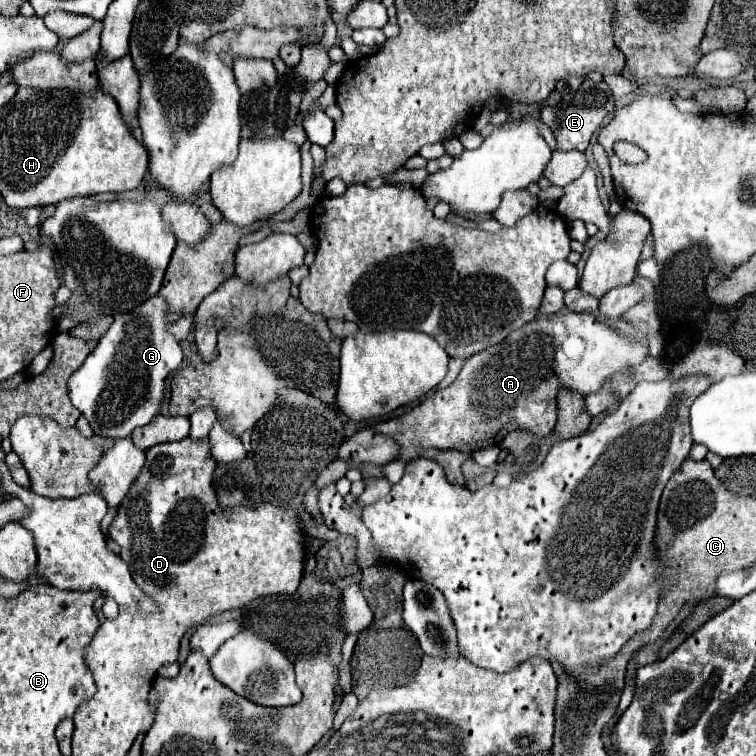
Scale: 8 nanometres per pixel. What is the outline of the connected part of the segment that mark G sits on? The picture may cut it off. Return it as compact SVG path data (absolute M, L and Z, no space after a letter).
M153 296L129 314L115 316L109 332L87 356L83 366L67 382L69 400L89 420L95 434L107 438L127 438L139 426L149 424L159 414L165 394L165 378L181 366L183 352L169 334L167 304Z

